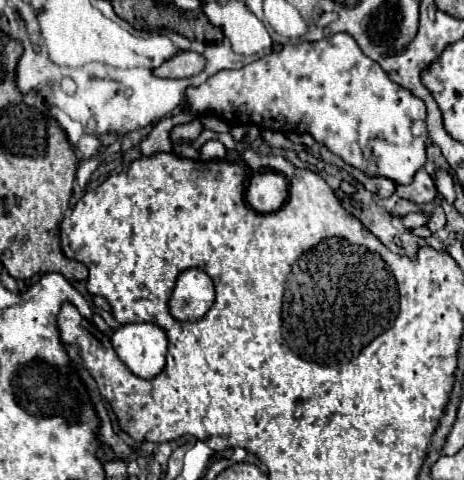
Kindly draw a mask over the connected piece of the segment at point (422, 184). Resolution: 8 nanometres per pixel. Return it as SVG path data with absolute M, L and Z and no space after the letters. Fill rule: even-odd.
M420 170L416 172L414 182L410 186L396 186L396 194L416 204L428 204L436 196L436 186L434 186L434 180L424 170Z

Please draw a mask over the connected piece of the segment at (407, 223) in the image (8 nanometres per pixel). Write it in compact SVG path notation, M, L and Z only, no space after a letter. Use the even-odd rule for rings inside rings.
M406 214L402 218L402 224L406 230L414 230L414 228L420 228L420 226L426 226L428 222L428 216L426 214Z

